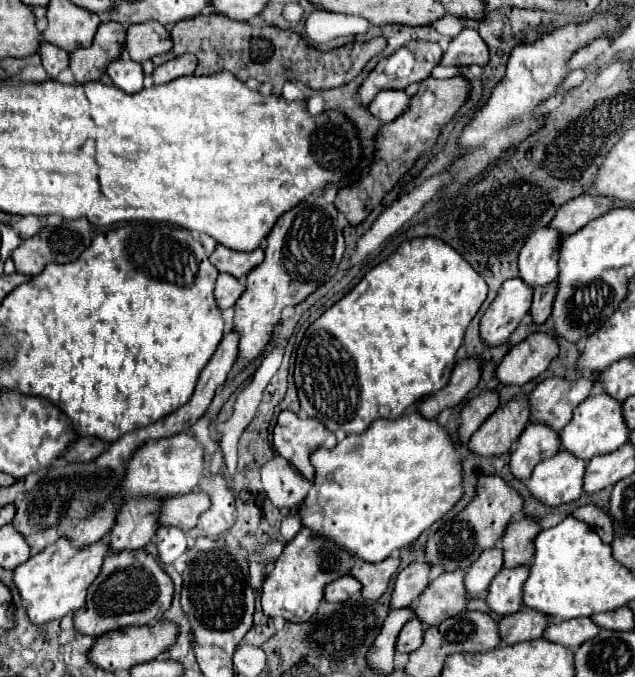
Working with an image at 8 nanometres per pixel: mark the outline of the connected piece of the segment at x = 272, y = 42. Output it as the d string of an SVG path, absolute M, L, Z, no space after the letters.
M199 14L191 20L181 20L171 30L173 48L163 56L155 56L153 64L165 64L171 58L183 54L195 54L199 64L195 76L207 76L217 72L231 72L237 80L247 82L247 78L255 78L261 84L271 84L271 94L281 94L281 88L287 80L303 82L309 88L323 90L323 88L337 88L351 82L369 62L371 56L379 54L387 46L385 36L375 36L369 42L349 42L333 50L317 50L309 46L297 32L279 30L275 26L249 26L247 22L229 20L223 14Z

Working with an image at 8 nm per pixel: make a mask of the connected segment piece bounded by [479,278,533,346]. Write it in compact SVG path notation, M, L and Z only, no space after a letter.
M519 278L507 280L481 318L481 340L487 346L505 344L513 330L519 326L521 318L529 312L531 296L533 290L527 288Z

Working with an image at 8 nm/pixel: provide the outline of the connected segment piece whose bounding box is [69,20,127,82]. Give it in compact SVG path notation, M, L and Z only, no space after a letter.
M105 20L99 24L93 46L71 52L69 68L75 74L75 82L99 80L107 66L117 60L125 46L125 28L115 20Z

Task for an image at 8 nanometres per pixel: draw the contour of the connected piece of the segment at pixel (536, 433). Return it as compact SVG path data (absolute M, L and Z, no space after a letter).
M527 424L511 452L511 474L517 480L527 480L541 460L555 456L559 450L559 436L555 430L545 424Z

